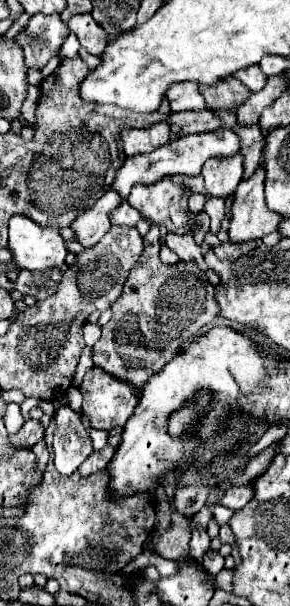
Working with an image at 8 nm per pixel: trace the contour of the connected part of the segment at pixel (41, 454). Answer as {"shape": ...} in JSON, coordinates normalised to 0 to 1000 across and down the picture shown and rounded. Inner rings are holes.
{"shape":[[[152,726],[124,729],[110,736],[110,746],[124,749],[124,776],[145,782],[152,772],[159,772],[159,766],[166,766],[166,739],[159,739],[159,729]]]}

